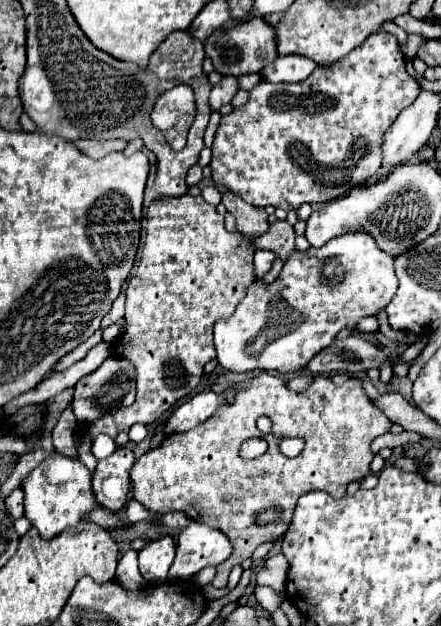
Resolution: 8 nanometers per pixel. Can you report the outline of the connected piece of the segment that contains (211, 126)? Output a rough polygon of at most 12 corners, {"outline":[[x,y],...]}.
{"outline":[[220,112],[211,113],[204,133],[204,145],[211,148],[221,119]]}

